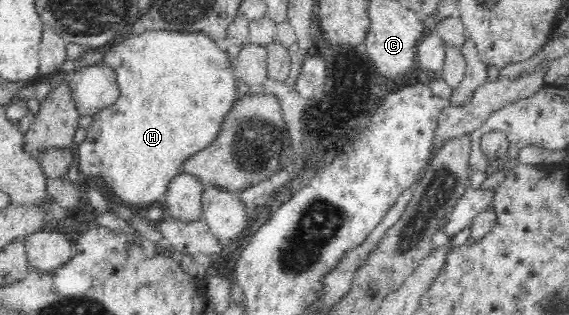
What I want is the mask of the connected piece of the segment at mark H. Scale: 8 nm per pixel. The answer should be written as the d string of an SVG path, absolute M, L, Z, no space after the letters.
M150 29L140 32L140 34L130 34L130 36L128 31L126 31L112 44L99 49L101 52L104 52L100 63L111 68L113 74L115 74L119 95L108 108L102 108L102 110L98 110L96 114L93 114L92 124L86 129L86 139L82 144L78 144L78 148L76 148L76 162L80 166L79 172L81 178L83 180L86 178L100 178L104 182L103 185L108 190L112 190L112 194L118 200L122 200L122 204L132 204L134 207L148 206L150 203L158 205L162 197L164 197L170 179L182 171L184 160L200 149L203 149L216 136L218 130L220 130L222 120L224 120L224 114L226 114L226 110L230 108L236 96L237 79L232 71L233 64L230 63L227 52L222 50L221 44L213 42L204 31L200 33L189 33Z

